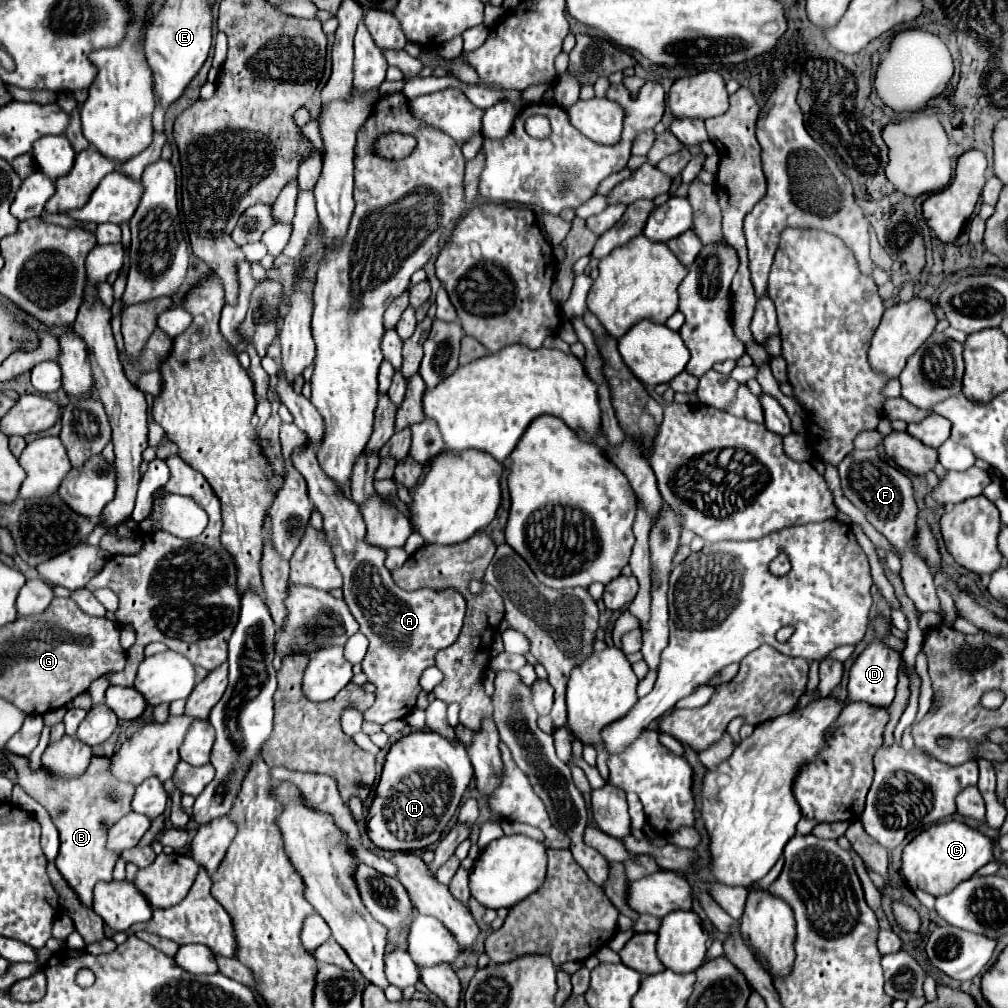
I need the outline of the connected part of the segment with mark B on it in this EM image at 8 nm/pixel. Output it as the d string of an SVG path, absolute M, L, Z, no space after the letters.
M4 752L4 756L16 768L18 784L24 788L26 794L30 794L40 806L46 808L54 826L58 828L60 854L56 858L56 866L66 882L76 890L82 904L90 908L94 884L100 880L112 880L112 868L118 860L118 854L106 850L108 826L118 822L132 810L130 802L136 788L132 788L132 784L120 784L120 780L116 780L112 772L108 772L112 760L106 756L92 756L84 776L72 780L52 780L52 776L44 772L44 766L32 770L26 756L20 758L10 752Z

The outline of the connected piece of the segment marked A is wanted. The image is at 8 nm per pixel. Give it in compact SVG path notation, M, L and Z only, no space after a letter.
M302 448L292 454L296 470L306 478L307 492L314 506L323 517L323 529L332 544L336 556L336 566L344 576L344 602L348 604L352 616L360 624L360 632L370 640L368 652L362 660L362 672L368 682L376 686L376 700L364 712L364 720L386 724L394 718L406 718L420 694L420 676L428 666L434 666L434 656L438 650L448 648L460 634L464 620L464 596L456 590L432 590L422 588L416 592L400 590L390 570L384 566L386 552L382 548L372 548L364 540L366 524L358 512L358 506L336 492L336 484L324 476L314 448Z

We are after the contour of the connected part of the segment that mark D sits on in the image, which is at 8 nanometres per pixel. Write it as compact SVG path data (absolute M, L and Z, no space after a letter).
M878 614L872 620L872 628L874 628L874 638L870 640L870 644L864 648L864 652L854 660L852 668L850 668L850 682L848 682L848 700L856 702L856 700L864 700L870 702L874 706L890 706L890 702L894 700L896 694L896 682L898 682L898 666L900 666L900 652L892 650L884 638L890 634L892 624Z

